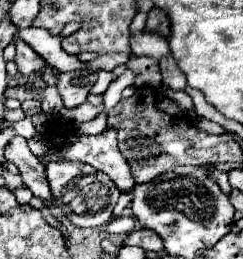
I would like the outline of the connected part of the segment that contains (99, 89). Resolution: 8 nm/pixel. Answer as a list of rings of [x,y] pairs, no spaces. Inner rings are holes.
[[[105,70],[93,72],[91,76],[95,78],[95,86],[93,86],[93,94],[103,94],[103,92],[105,92],[105,90],[109,88],[111,80],[113,80],[113,74],[111,74],[111,72],[105,72]]]

